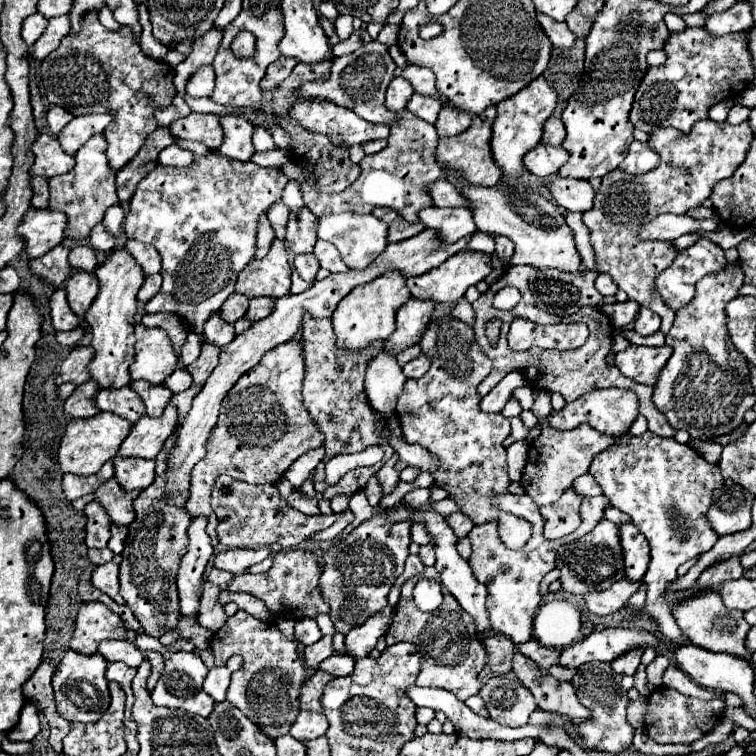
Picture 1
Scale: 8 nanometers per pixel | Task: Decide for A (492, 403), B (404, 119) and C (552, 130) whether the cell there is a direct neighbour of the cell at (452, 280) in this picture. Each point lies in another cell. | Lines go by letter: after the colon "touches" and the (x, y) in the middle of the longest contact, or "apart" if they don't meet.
A: apart
B: apart
C: apart

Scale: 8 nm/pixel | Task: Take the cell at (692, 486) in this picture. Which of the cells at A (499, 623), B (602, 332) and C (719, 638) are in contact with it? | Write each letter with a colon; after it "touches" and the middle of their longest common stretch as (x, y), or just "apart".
A: touches (607, 497)
B: touches (659, 435)
C: touches (678, 626)

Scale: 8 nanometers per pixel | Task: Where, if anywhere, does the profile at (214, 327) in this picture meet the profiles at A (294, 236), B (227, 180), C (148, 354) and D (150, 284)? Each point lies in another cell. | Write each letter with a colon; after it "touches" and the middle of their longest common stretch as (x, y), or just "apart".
A: apart
B: touches (207, 319)
C: apart
D: apart

